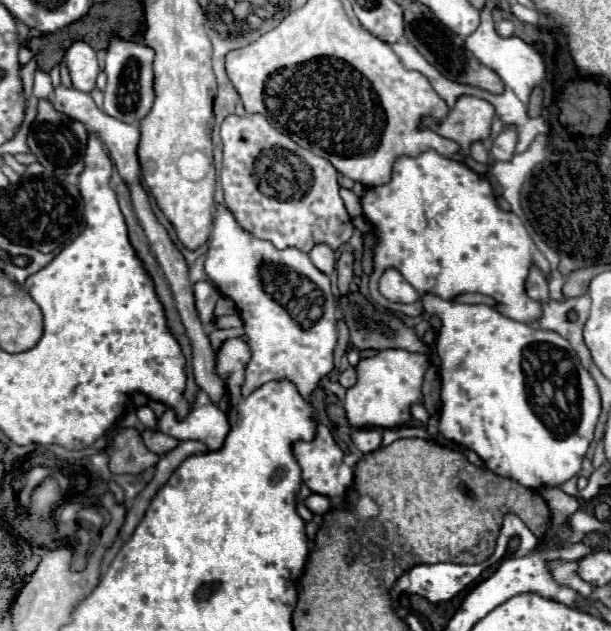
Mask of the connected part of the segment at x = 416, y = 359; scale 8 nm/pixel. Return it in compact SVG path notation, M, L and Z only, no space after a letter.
M382 350L356 366L358 382L348 388L344 410L354 428L396 428L412 420L410 406L422 402L422 380L430 366L426 354L408 350Z

